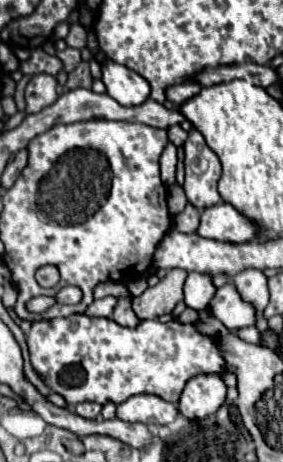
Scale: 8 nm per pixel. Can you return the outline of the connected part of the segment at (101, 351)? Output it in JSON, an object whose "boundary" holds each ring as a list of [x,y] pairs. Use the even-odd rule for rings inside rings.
{"boundary":[[[76,313],[32,323],[26,339],[32,367],[68,405],[82,401],[112,401],[118,405],[142,393],[158,395],[176,405],[186,381],[196,375],[220,375],[226,387],[238,385],[236,375],[226,369],[216,337],[202,335],[194,323],[180,323],[176,319],[168,323],[146,319],[136,327],[122,327],[106,317]]]}

